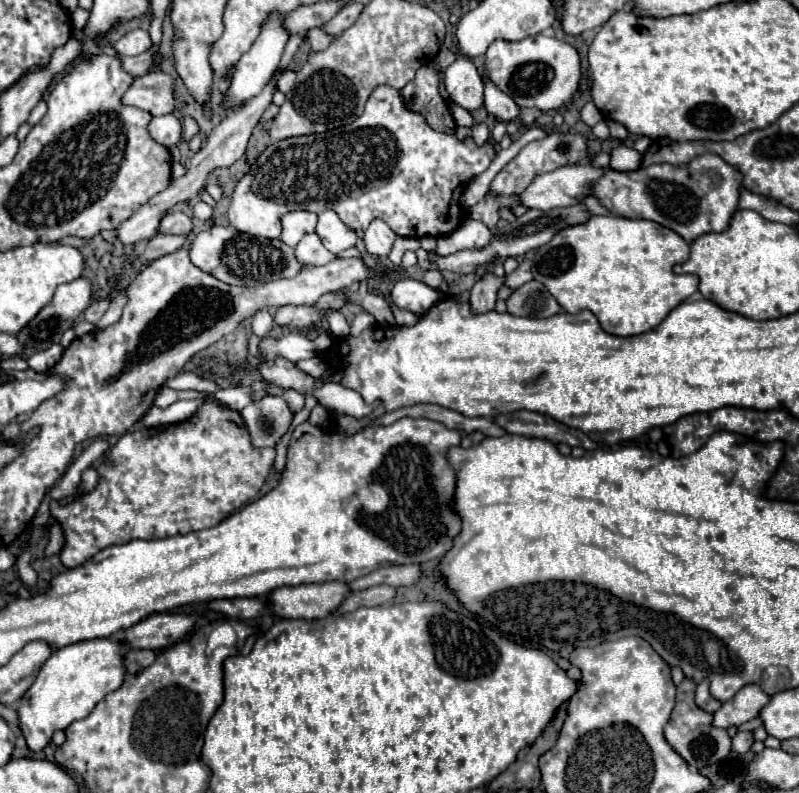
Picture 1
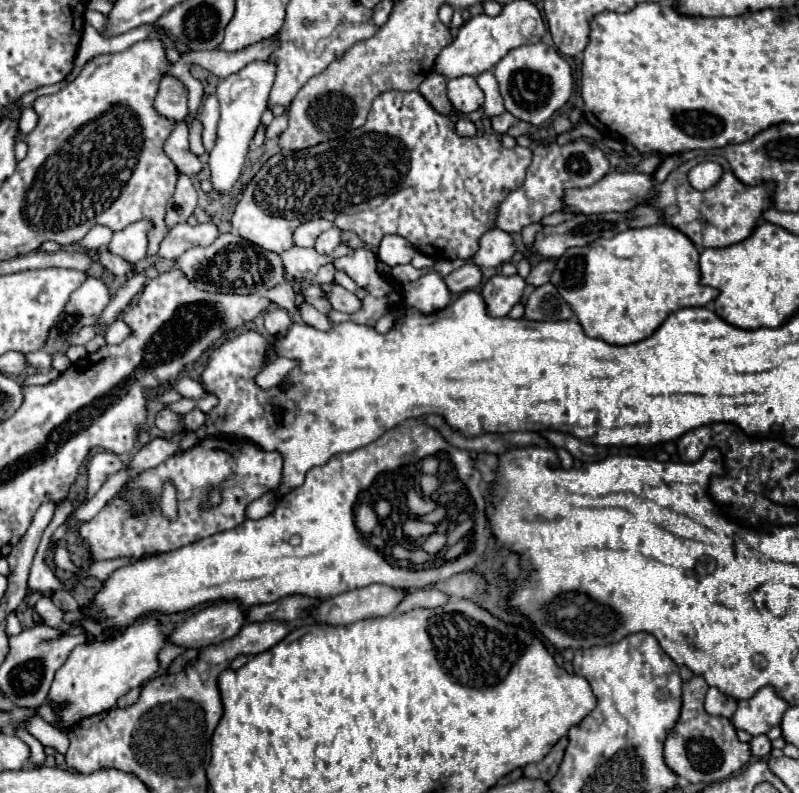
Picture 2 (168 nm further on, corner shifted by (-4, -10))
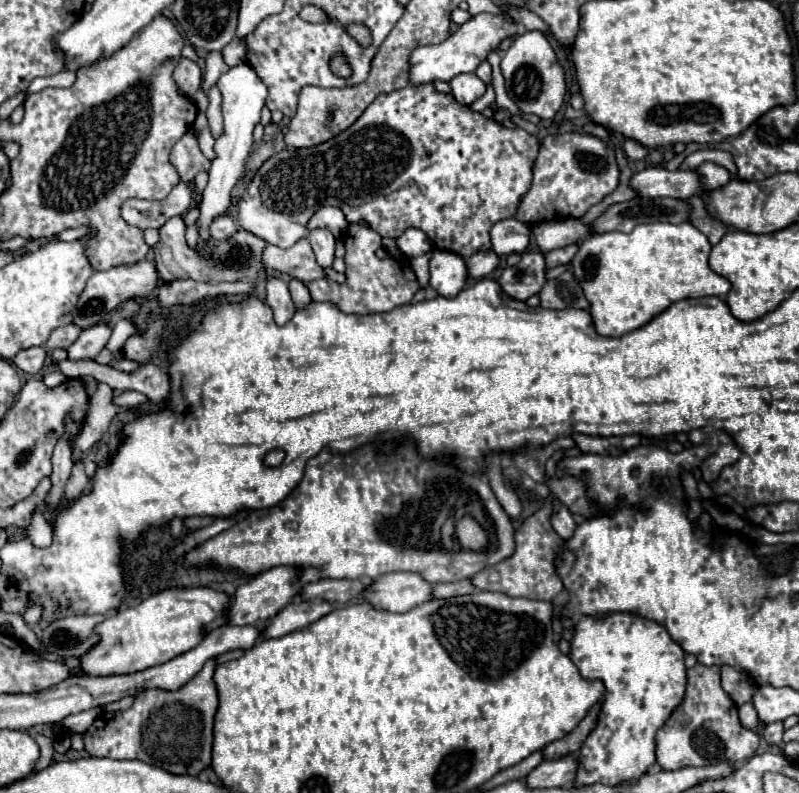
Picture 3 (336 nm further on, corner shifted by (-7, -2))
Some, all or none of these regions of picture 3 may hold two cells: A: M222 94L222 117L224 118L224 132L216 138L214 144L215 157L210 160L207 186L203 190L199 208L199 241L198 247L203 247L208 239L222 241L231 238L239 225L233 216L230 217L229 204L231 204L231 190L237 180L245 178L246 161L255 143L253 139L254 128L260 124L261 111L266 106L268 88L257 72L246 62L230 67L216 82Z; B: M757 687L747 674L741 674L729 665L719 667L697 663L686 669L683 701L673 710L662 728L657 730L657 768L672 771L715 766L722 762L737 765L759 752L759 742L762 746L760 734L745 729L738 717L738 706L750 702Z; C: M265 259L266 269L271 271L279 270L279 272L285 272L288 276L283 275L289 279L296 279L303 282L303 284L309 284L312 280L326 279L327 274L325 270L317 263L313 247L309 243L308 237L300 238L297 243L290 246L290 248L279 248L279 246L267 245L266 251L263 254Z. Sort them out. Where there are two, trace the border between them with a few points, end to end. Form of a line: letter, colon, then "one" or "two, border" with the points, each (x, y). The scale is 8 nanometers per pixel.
A: two, border (228, 212), (217, 215), (210, 222), (208, 226), (210, 238)
B: two, border (720, 667), (720, 687), (737, 707)
C: one

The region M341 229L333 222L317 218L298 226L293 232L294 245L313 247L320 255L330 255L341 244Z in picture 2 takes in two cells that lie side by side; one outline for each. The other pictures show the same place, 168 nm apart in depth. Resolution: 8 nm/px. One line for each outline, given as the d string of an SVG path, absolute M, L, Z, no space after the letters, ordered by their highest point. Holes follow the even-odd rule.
M324 218L309 220L294 230L294 245L300 247L314 247L318 236L323 234L325 230L332 228L334 225L333 222L329 222L329 220Z
M334 225L318 236L313 248L315 248L316 252L320 255L330 255L333 250L341 244L341 234L341 229Z

